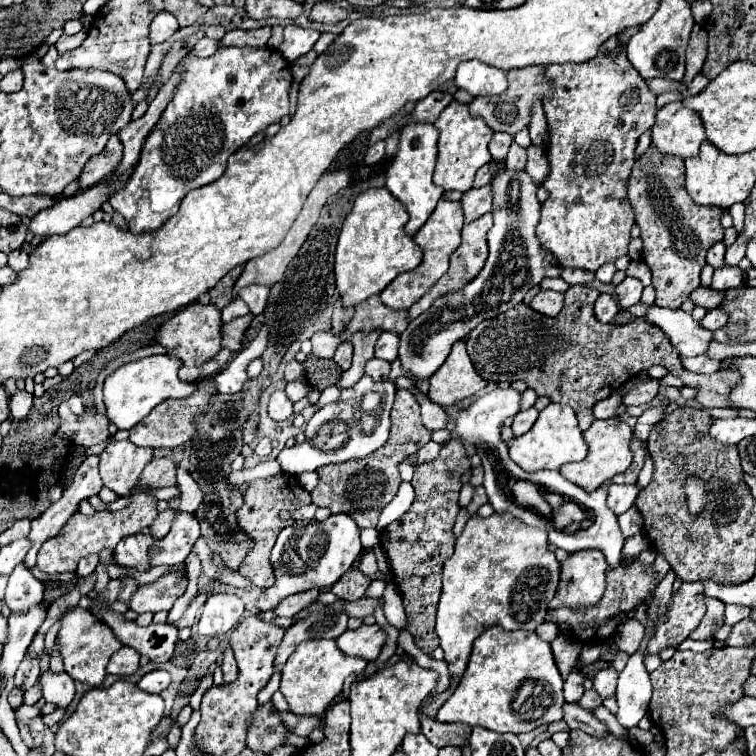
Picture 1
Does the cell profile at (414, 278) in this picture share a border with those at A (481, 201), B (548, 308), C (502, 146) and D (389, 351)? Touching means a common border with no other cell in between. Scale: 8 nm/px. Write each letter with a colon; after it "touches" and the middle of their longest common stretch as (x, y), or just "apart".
A: touches (462, 211)
B: apart
C: apart
D: apart

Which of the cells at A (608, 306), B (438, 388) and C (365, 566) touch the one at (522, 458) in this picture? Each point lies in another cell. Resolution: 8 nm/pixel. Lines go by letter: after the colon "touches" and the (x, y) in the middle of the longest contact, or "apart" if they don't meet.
A: apart
B: apart
C: apart

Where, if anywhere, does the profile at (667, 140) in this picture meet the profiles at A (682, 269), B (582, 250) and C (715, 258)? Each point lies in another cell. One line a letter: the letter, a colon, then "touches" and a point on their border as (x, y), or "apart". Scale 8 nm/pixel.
A: touches (667, 153)
B: touches (655, 119)
C: apart

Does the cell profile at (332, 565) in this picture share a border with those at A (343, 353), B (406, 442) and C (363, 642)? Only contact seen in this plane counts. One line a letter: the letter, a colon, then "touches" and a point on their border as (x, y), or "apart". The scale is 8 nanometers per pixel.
A: apart
B: touches (349, 516)
C: apart

